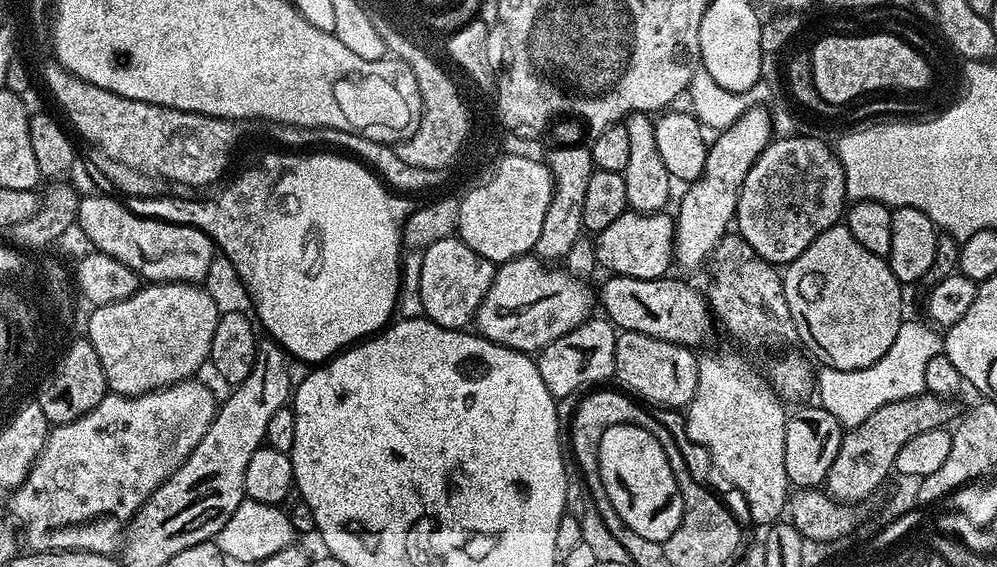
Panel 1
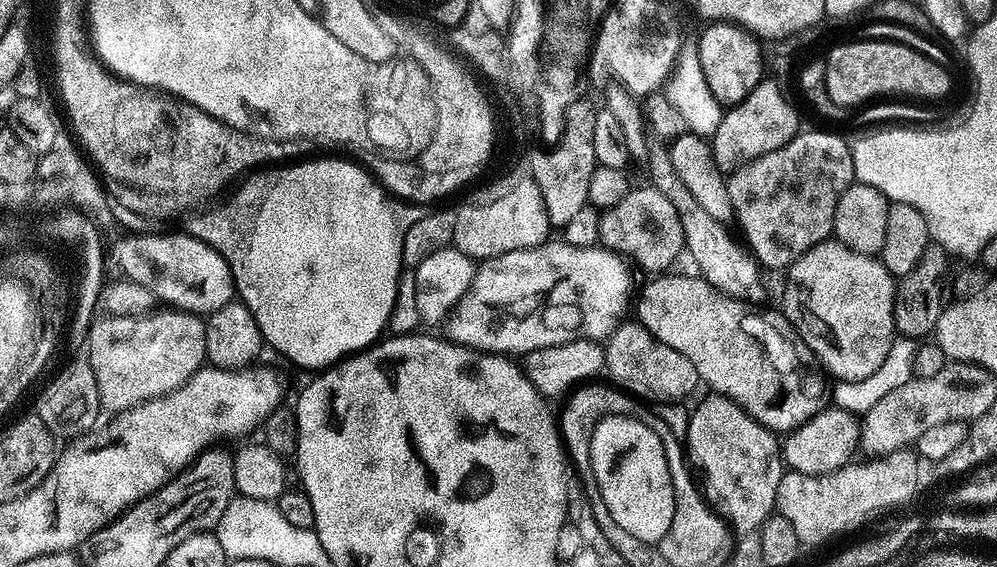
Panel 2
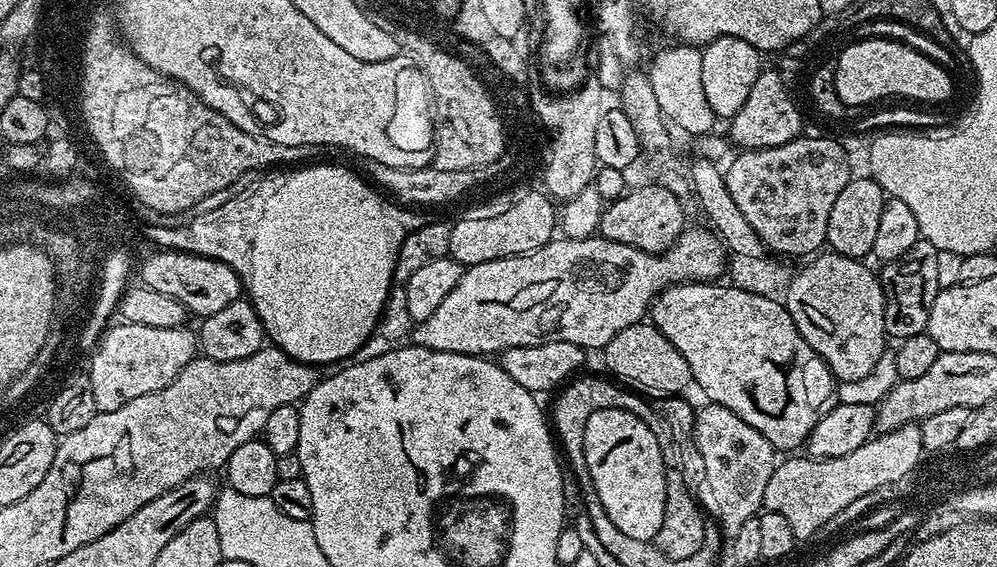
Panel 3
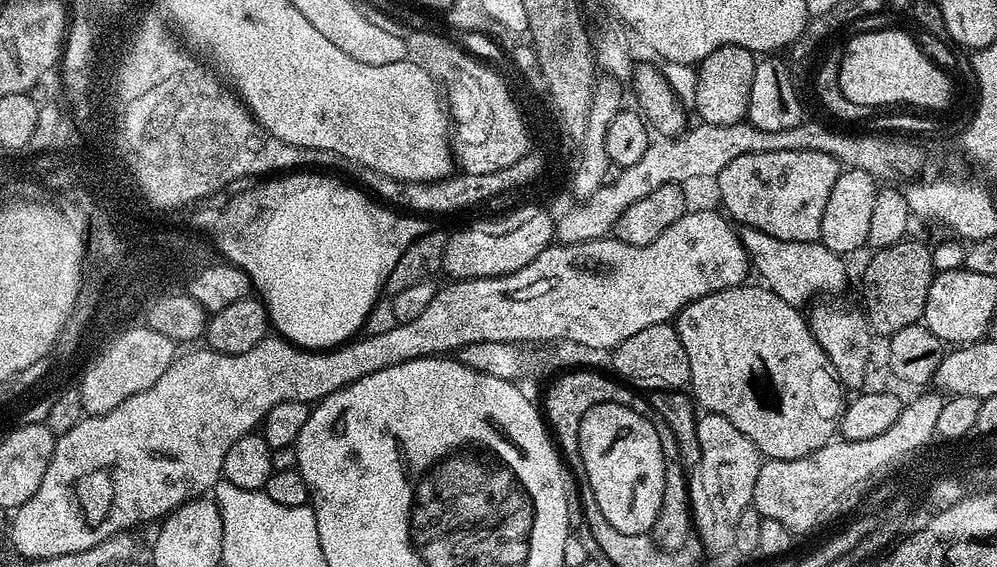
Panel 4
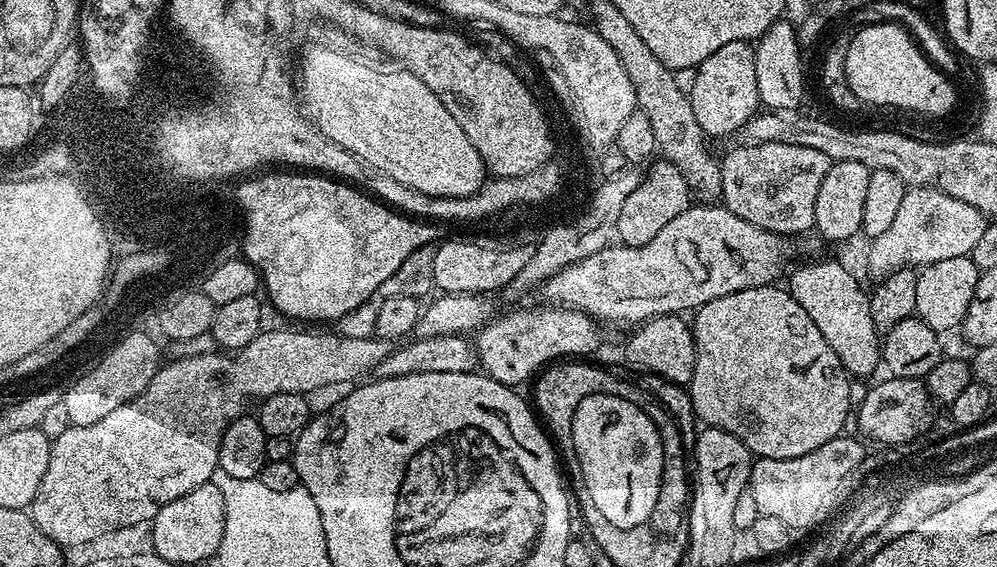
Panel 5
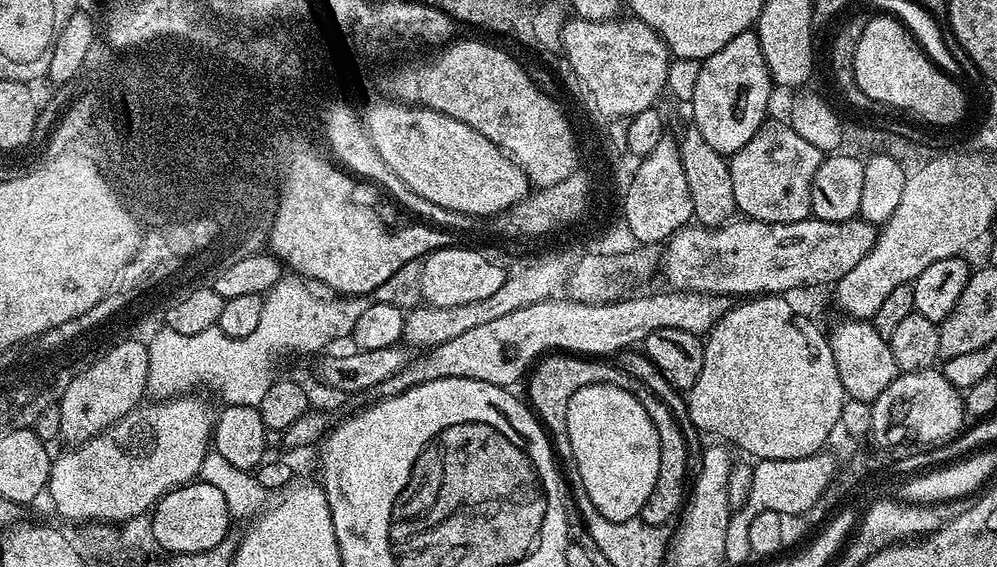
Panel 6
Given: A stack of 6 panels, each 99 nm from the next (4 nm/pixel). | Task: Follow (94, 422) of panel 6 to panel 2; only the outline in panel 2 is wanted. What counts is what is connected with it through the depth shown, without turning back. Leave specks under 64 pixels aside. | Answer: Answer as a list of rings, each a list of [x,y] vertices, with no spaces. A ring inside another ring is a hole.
[[[164,306],[145,316],[101,317],[88,332],[86,358],[94,370],[94,378],[98,378],[100,406],[105,413],[119,414],[170,394],[205,367],[206,330],[197,313]]]

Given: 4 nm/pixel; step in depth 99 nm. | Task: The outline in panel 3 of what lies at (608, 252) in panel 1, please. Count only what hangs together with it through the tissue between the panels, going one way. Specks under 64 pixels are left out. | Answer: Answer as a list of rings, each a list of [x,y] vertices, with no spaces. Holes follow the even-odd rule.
[[[663,183],[644,184],[641,188],[635,188],[611,201],[603,209],[599,235],[610,242],[622,242],[643,252],[665,252],[680,237],[681,232],[685,231],[685,205],[680,204],[678,198],[674,198],[674,194],[670,194],[670,190],[664,188]]]

